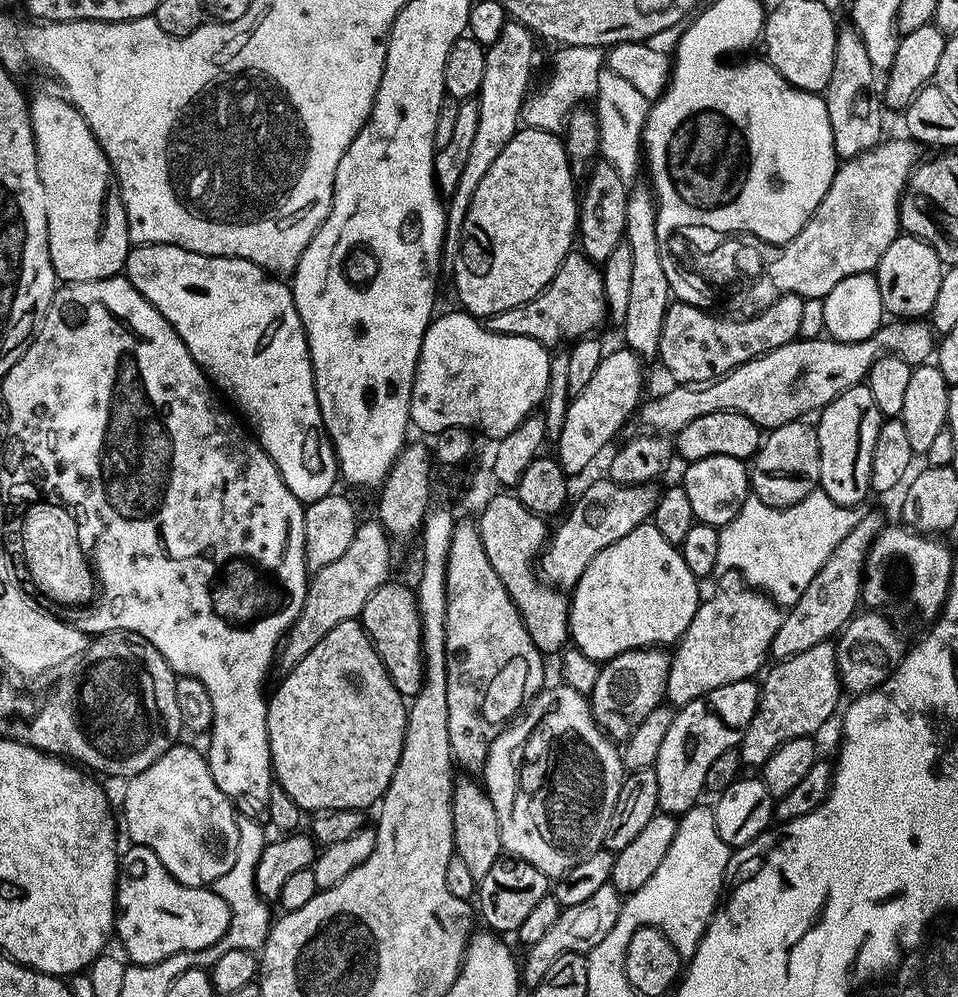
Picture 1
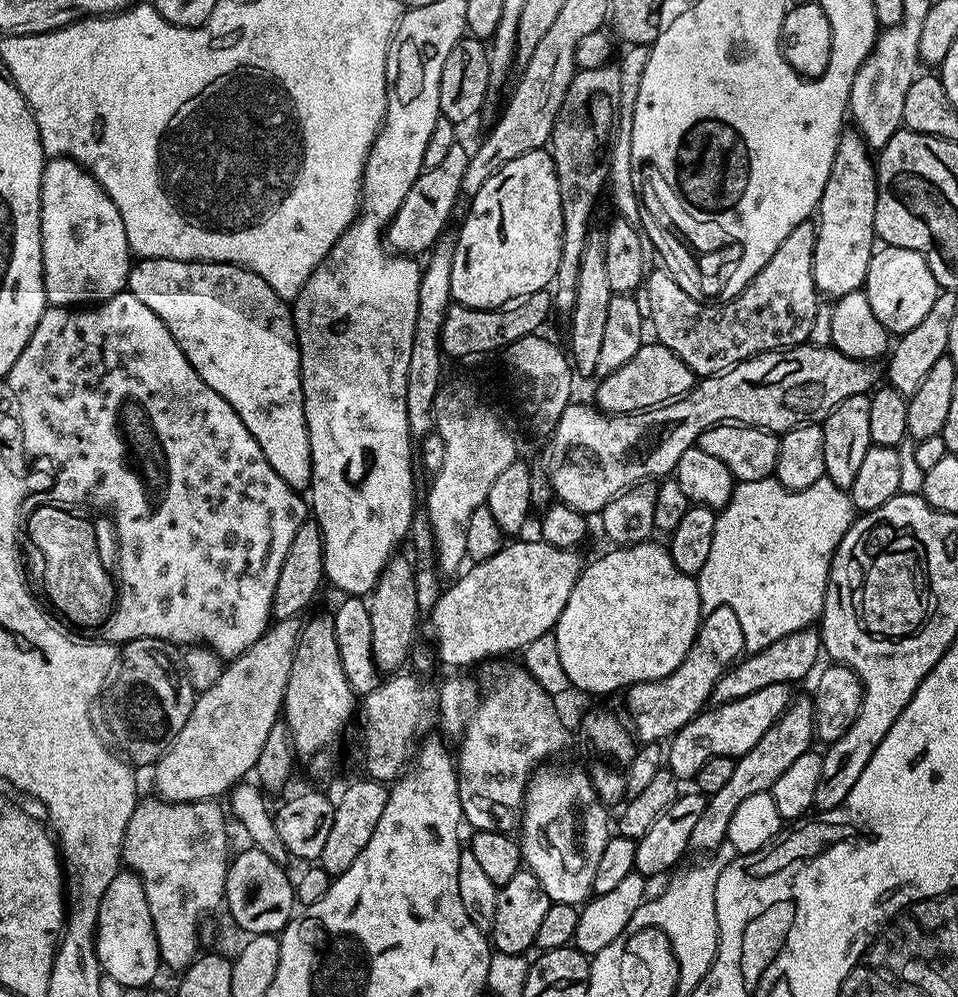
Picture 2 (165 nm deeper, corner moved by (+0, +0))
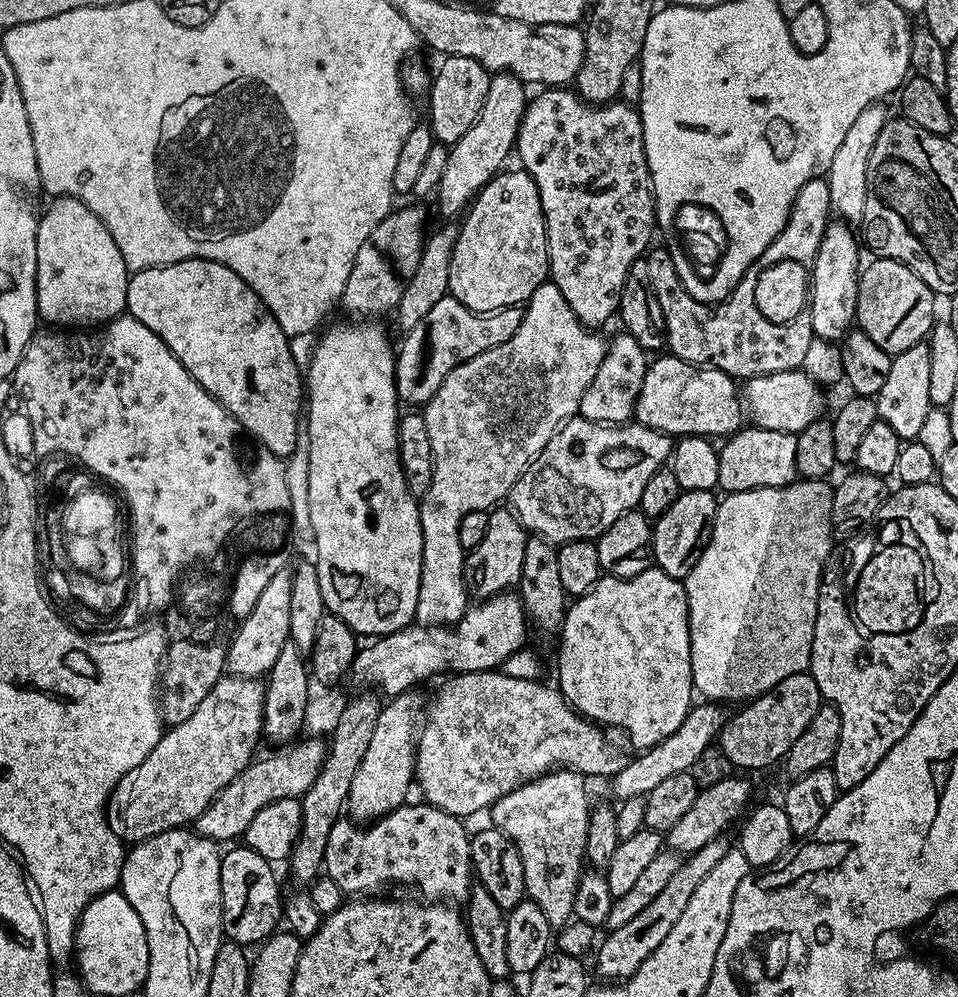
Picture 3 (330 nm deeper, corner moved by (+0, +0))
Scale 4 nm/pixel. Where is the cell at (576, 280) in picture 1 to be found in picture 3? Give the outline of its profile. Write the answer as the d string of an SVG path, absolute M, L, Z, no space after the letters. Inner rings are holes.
M450 294L444 296L442 302L437 302L430 314L426 314L426 318L414 326L414 330L403 333L404 341L398 344L395 353L397 397L403 403L405 400L408 406L428 404L454 366L470 358L478 358L478 354L482 354L482 350L490 350L490 346L510 342L518 326L522 326L523 317L524 308L520 306L500 308L496 312L475 312L462 306L462 302Z

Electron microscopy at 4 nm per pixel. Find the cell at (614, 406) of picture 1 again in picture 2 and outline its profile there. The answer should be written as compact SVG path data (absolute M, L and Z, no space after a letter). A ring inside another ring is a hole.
M645 342L640 345L638 354L634 354L634 358L626 362L626 366L618 366L614 374L599 381L594 404L601 412L613 416L647 412L650 408L679 400L691 390L697 380L696 373L690 370L690 366L686 366L686 362L682 362L682 358L678 358L678 354L674 354L659 342Z

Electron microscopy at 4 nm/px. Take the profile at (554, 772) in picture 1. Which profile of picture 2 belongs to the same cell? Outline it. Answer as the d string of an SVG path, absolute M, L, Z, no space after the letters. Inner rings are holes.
M556 762L537 767L528 780L518 825L520 855L527 871L542 882L542 890L546 890L553 904L580 906L592 896L594 874L602 850L606 850L609 809L598 798L583 767L563 768L552 763Z

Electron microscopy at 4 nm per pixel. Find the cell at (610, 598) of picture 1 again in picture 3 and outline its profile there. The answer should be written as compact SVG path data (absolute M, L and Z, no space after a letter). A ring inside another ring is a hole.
M653 566L642 570L642 574L634 574L634 578L601 575L600 581L590 591L575 597L567 605L564 622L558 631L558 638L560 638L560 653L556 656L556 672L560 675L560 681L558 681L560 692L581 716L586 717L593 724L597 726L609 724L612 728L625 728L628 731L628 740L636 747L636 750L652 748L658 742L662 742L662 738L670 738L670 734L674 734L674 730L678 730L678 726L682 726L686 714L694 707L686 590L681 581L670 578L670 574L666 574L662 569Z

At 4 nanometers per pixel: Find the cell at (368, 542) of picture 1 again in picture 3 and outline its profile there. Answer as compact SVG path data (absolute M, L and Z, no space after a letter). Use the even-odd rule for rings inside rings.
M225 674L214 686L214 690L210 690L210 694L206 694L206 698L202 698L198 710L194 710L194 714L190 714L190 718L186 718L186 722L169 727L161 736L158 746L154 746L154 750L150 750L150 754L146 754L146 758L142 758L142 762L138 766L134 766L134 770L130 770L130 774L126 774L117 782L116 787L112 789L112 795L107 806L108 824L114 830L114 834L129 845L140 844L146 838L154 838L154 834L162 834L171 828L182 828L191 825L202 814L202 810L206 810L206 806L210 806L210 802L215 796L221 792L230 782L234 782L234 778L238 778L238 774L242 774L242 770L254 759L252 751L256 748L256 743L261 743L262 729L264 719L262 718L262 702L264 701L264 686L259 679L247 680L241 676L233 676Z

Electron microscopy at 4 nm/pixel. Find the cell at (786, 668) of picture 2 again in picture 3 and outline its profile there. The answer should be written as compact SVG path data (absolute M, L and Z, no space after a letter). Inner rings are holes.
M700 702L688 711L682 726L670 734L670 738L662 738L652 748L645 748L636 757L633 755L622 770L618 770L610 777L612 792L617 801L629 800L638 796L647 796L654 786L658 786L664 779L674 774L691 772L694 762L702 754L702 750L713 747L717 743L720 731L728 723L729 709L720 702Z

